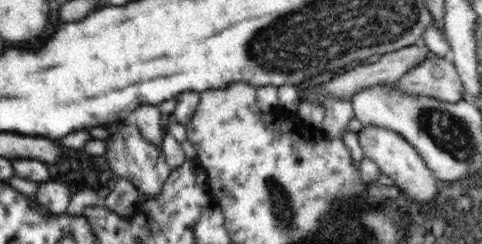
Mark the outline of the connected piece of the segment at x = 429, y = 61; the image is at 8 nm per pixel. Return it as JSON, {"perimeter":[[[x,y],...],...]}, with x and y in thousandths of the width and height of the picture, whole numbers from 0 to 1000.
{"perimeter":[[[888,230],[834,320],[809,340],[834,381],[905,402],[911,414],[946,422],[965,402],[965,369],[944,262],[913,230]]]}

